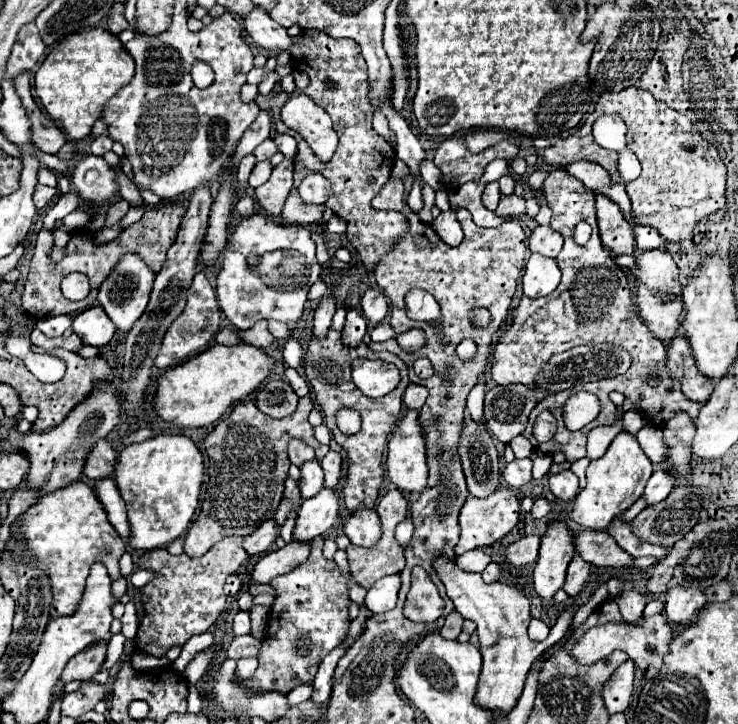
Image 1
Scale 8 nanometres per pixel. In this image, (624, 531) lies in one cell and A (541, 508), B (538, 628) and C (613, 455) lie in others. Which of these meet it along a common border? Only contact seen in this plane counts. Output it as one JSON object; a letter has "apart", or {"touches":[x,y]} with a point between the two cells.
{"A":"apart","B":"apart","C":{"touches":[611,520]}}

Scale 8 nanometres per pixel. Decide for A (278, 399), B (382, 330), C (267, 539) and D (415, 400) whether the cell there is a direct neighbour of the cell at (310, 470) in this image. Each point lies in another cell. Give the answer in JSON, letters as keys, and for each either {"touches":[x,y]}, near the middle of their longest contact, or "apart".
{"A":"apart","B":"apart","C":"apart","D":"apart"}

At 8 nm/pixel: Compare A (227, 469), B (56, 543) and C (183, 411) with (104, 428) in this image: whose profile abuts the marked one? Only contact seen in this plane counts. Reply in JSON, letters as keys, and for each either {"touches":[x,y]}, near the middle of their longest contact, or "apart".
{"A":"apart","B":{"touches":[61,487]},"C":"apart"}

